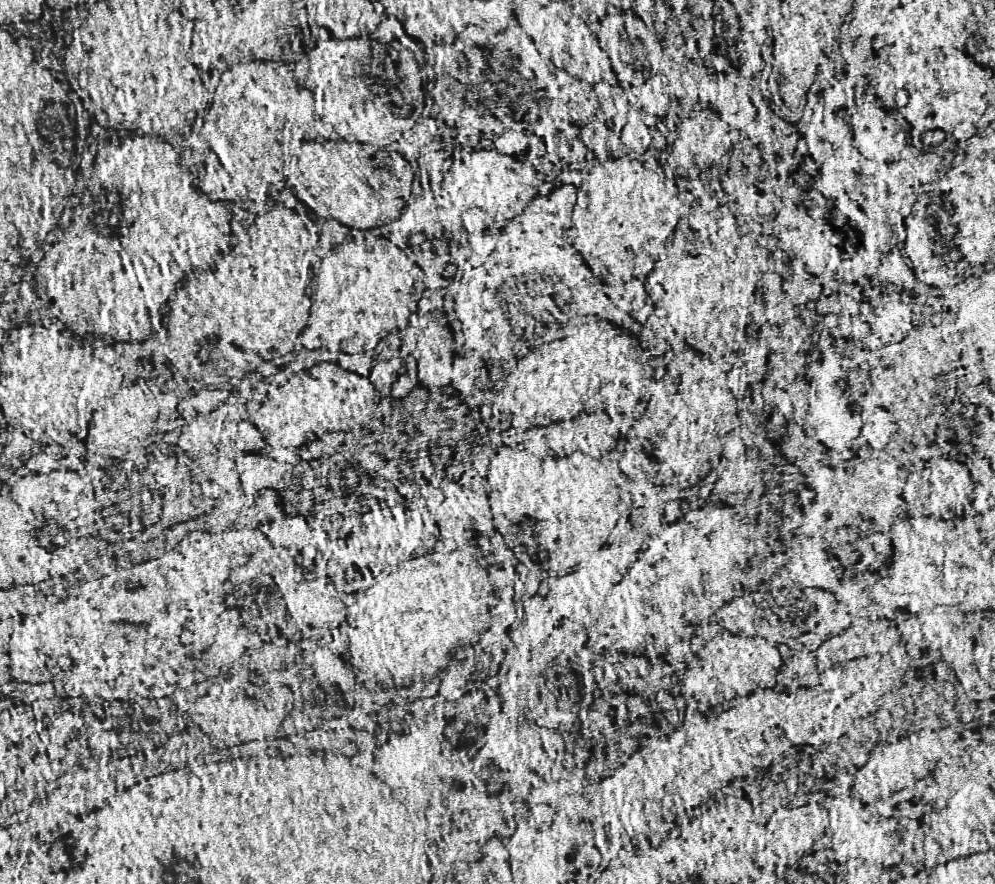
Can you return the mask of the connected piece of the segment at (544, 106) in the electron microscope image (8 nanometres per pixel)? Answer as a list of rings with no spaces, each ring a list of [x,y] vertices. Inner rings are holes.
[[[512,21],[498,33],[486,33],[476,25],[466,25],[462,35],[454,43],[432,43],[426,47],[426,55],[434,75],[434,79],[428,83],[428,89],[434,103],[438,105],[438,115],[448,127],[470,125],[478,133],[504,133],[510,129],[524,129],[544,141],[548,153],[564,155],[570,147],[570,141],[576,137],[578,127],[594,117],[596,99],[592,85],[554,67],[544,55],[540,55],[530,35],[516,21]]]

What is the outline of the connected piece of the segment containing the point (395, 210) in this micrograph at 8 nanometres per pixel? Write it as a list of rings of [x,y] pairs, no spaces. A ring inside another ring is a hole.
[[[326,137],[292,141],[288,165],[288,187],[292,195],[318,217],[342,221],[356,229],[386,225],[400,215],[408,201],[414,179],[400,151],[380,151],[352,139],[330,141]]]

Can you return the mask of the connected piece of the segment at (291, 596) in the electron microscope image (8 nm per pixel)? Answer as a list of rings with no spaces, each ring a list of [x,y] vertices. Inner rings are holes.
[[[314,577],[298,583],[284,595],[290,621],[296,627],[334,629],[346,615],[346,593],[338,589],[330,577]]]

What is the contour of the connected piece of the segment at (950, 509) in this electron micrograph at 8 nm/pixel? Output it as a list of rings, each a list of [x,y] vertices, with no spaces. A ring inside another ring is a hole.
[[[934,459],[928,473],[930,495],[926,507],[936,517],[958,515],[970,505],[970,493],[974,483],[968,469],[954,459]]]

